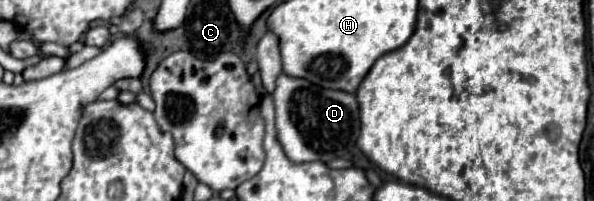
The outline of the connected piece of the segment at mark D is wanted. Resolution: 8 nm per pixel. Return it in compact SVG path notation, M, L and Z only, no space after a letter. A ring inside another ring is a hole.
M280 74L276 78L272 100L276 110L276 136L292 162L330 162L332 158L346 156L354 148L360 134L356 94L324 90L308 80Z

